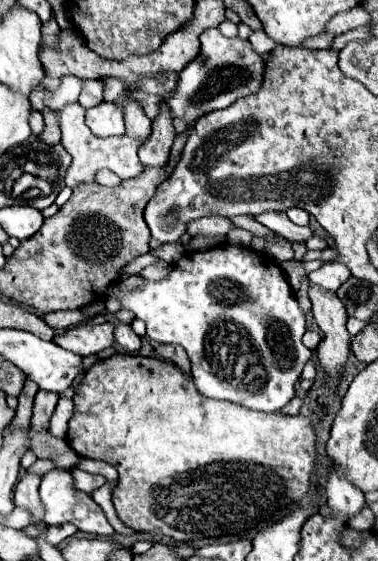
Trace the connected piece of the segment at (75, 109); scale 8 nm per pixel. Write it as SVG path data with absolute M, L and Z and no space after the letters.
M78 102L74 104L66 104L64 108L52 110L58 118L58 126L62 130L62 146L66 148L66 152L72 156L72 166L68 168L66 174L66 186L74 188L80 182L92 182L94 174L102 168L108 168L112 172L116 172L122 180L128 180L138 176L144 170L144 166L140 163L137 156L138 148L140 148L140 140L134 140L130 136L112 136L112 138L96 138L90 128L84 124L84 114L86 108L82 108Z

